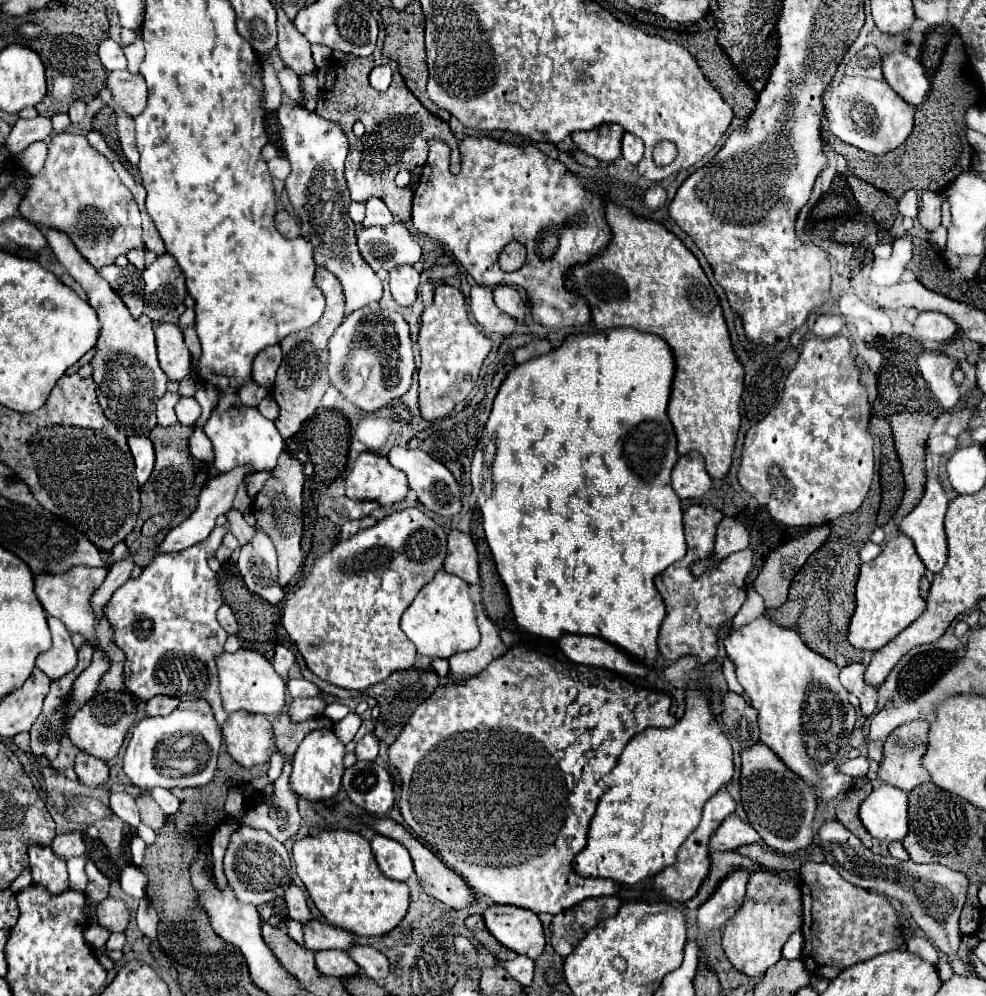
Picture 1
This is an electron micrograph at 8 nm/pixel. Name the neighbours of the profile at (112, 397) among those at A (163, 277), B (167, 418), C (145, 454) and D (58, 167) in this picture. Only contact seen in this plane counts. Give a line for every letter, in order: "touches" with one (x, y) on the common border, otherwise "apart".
A: touches (149, 318)
B: touches (155, 408)
C: touches (137, 435)
D: touches (72, 242)

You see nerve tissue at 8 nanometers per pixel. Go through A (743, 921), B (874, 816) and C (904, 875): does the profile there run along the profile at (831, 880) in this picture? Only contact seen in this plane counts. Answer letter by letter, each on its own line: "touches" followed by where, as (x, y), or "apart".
A: touches (802, 908)
B: apart
C: touches (853, 883)

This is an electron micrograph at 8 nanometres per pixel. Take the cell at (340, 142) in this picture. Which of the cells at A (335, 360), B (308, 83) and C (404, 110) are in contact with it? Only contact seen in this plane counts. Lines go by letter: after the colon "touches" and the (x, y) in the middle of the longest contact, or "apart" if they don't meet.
A: touches (360, 307)
B: touches (308, 110)
C: touches (347, 152)

